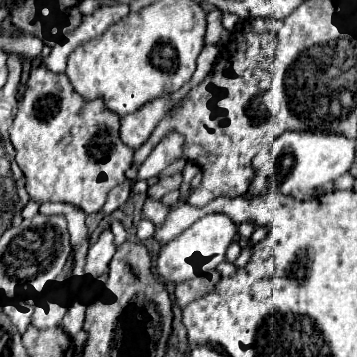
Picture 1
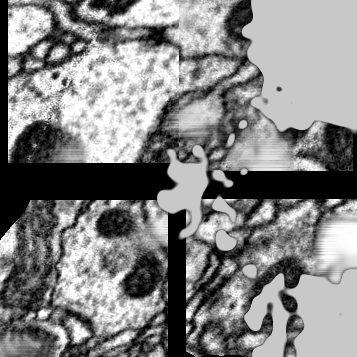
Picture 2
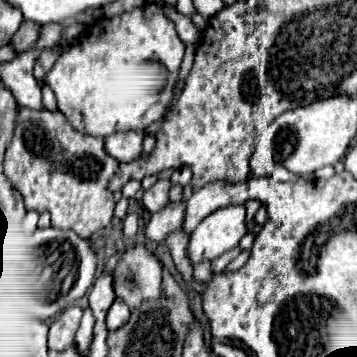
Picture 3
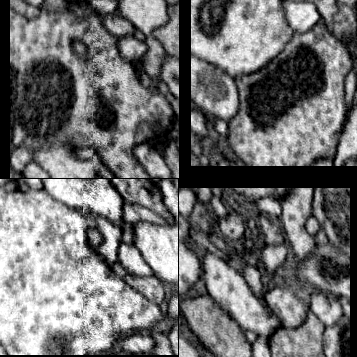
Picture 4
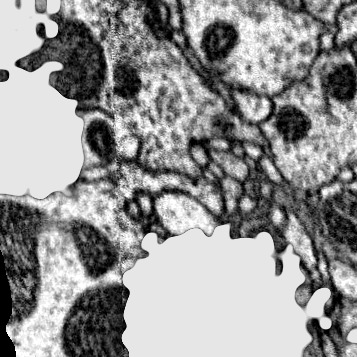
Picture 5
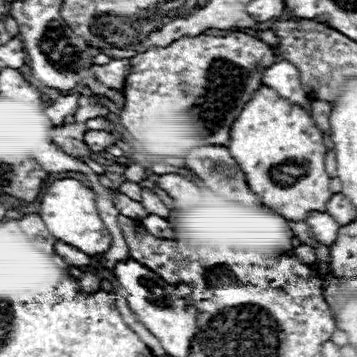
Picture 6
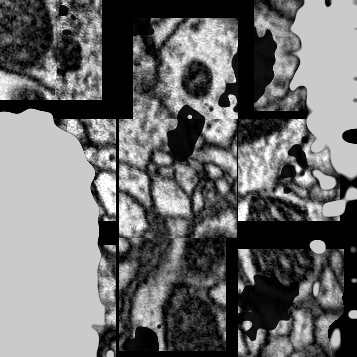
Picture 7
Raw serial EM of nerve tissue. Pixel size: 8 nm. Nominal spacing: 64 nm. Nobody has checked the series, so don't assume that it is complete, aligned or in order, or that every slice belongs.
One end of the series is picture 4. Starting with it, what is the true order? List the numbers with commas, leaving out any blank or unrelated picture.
4, 6, 2, 1, 5, 3, 7

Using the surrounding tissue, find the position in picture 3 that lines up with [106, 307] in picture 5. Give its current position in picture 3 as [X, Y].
[308, 311]

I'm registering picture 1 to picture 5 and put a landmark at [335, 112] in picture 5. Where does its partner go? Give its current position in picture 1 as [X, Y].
[52, 142]

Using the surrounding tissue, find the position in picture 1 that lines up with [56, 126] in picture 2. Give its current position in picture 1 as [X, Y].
[281, 314]

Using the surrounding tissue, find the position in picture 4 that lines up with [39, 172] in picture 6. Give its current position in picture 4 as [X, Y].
[207, 295]

